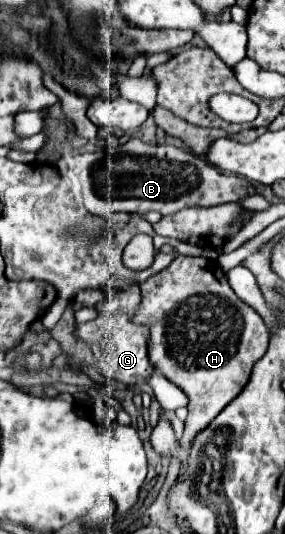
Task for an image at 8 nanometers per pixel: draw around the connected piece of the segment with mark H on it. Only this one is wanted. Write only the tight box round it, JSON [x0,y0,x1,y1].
[135,256,269,450]

